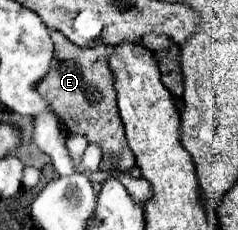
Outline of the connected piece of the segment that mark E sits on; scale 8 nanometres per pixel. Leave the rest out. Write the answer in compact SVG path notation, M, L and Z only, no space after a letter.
M51 32L51 38L55 42L55 58L51 62L49 74L37 86L39 92L49 100L51 108L59 114L69 132L83 134L89 142L97 142L103 150L103 156L119 156L119 170L131 170L135 158L127 144L125 128L117 110L113 70L109 66L109 58L115 52L113 46L81 48L59 32Z

